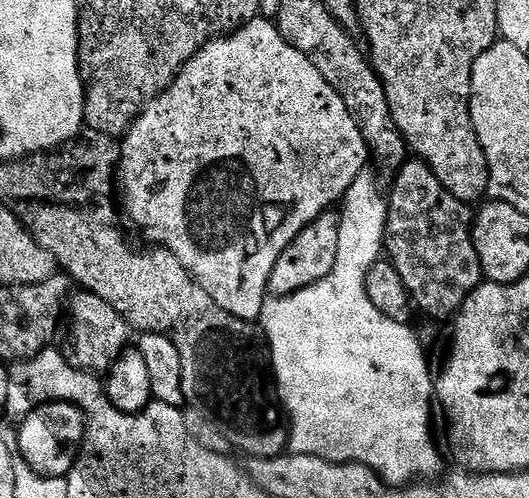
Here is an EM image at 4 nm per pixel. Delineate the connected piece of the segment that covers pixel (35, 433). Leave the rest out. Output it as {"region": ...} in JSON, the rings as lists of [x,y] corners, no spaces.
{"region":[[[50,401],[34,407],[24,416],[21,431],[16,432],[16,450],[21,451],[20,458],[40,475],[49,475],[52,479],[68,476],[73,462],[81,454],[81,444],[85,442],[85,424],[87,422],[84,411],[78,409],[74,403]]]}

